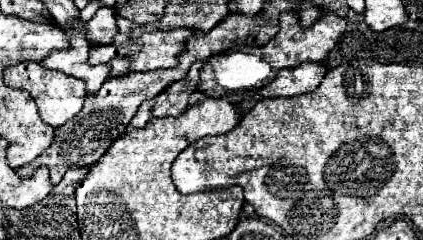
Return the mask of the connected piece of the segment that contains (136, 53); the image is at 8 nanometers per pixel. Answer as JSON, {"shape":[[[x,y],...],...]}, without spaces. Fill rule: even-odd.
{"shape":[[[179,28],[171,32],[147,32],[139,40],[133,40],[129,44],[127,36],[121,32],[115,36],[115,42],[111,46],[91,46],[89,50],[89,62],[91,64],[109,64],[113,58],[129,58],[129,72],[149,72],[149,70],[159,70],[159,68],[173,68],[177,64],[177,56],[185,50],[185,40],[189,38],[191,30],[189,28]]]}

